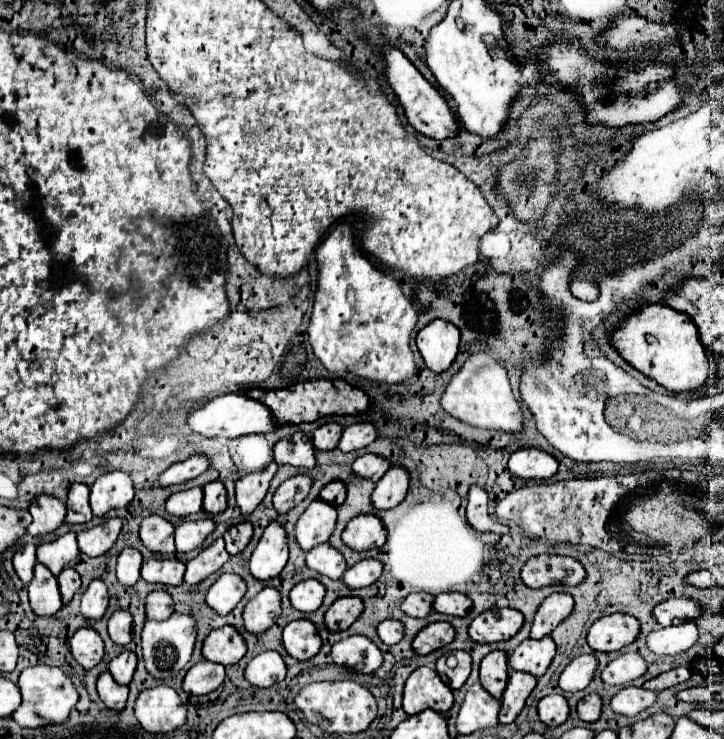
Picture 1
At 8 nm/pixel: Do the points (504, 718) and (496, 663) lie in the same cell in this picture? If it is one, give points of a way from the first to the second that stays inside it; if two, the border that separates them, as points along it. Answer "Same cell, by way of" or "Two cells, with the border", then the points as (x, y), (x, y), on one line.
Two cells, with the border (500, 700), (507, 685), (509, 669)

